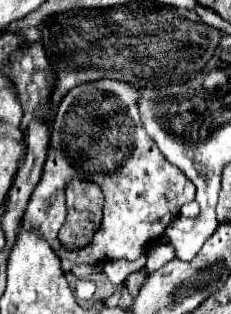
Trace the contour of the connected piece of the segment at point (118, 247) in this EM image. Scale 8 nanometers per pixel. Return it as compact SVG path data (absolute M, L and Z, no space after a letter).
M96 80L72 88L58 104L48 160L28 202L22 222L24 230L36 228L48 242L60 242L58 230L66 220L64 190L70 180L95 182L104 194L104 218L92 242L82 250L58 248L64 272L70 272L74 264L96 264L104 260L106 254L108 260L136 260L148 244L164 234L180 208L194 200L196 190L190 178L162 156L154 140L142 128L138 100L140 90L128 82Z

